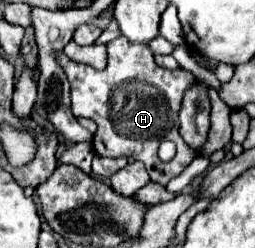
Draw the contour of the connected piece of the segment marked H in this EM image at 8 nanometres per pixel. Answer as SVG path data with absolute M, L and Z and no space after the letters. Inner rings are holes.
M123 36L117 38L117 42L111 42L109 46L105 70L95 70L89 64L75 62L65 52L59 54L59 64L63 66L63 70L67 70L67 78L71 84L73 114L91 118L97 124L97 132L93 138L95 152L99 156L127 156L145 162L151 180L159 182L161 186L167 186L171 178L179 176L191 164L193 158L211 156L215 150L227 146L231 140L231 108L227 108L227 104L219 98L219 92L215 88L209 88L213 118L207 142L199 150L193 150L183 142L179 134L179 106L185 90L189 90L197 82L197 78L183 68L167 70L157 66L153 54L145 44L131 44ZM163 140L171 140L177 146L175 158L171 162L163 162L157 154L159 144Z

